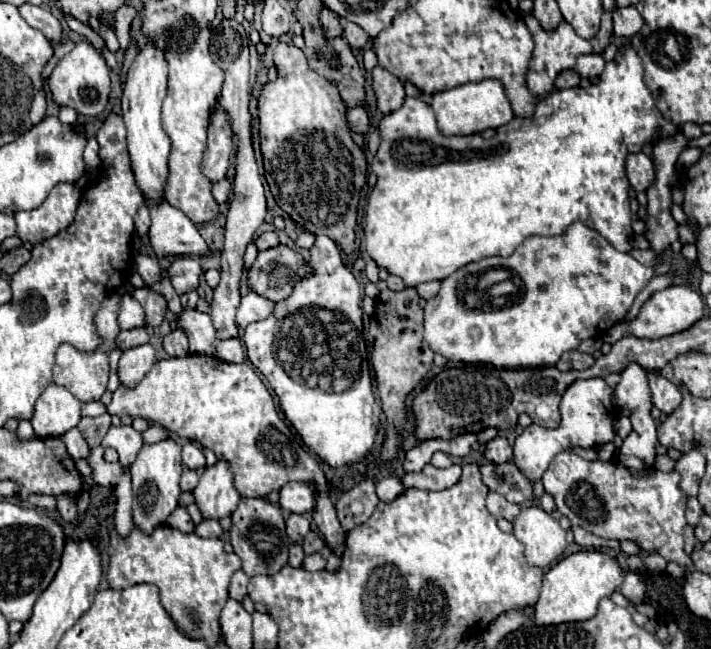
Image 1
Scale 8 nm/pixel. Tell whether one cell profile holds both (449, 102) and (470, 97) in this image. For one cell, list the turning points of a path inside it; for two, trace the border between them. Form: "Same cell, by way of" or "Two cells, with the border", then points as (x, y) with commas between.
Same cell, by way of (451, 98)

